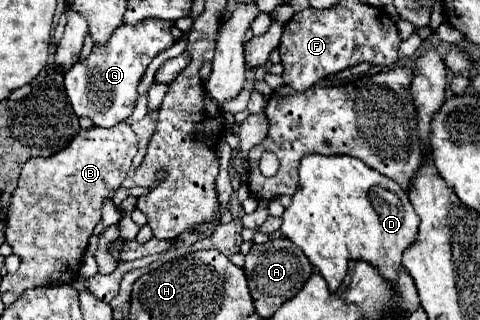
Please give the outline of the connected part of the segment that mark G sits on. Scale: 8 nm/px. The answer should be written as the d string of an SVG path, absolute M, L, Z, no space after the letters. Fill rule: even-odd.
M146 18L134 26L124 24L114 32L108 44L94 46L92 54L84 62L74 64L74 68L64 74L64 88L76 116L90 118L94 126L102 128L112 128L124 122L136 106L136 86L144 70L158 52L174 44L170 26L172 24L166 20L154 18Z

